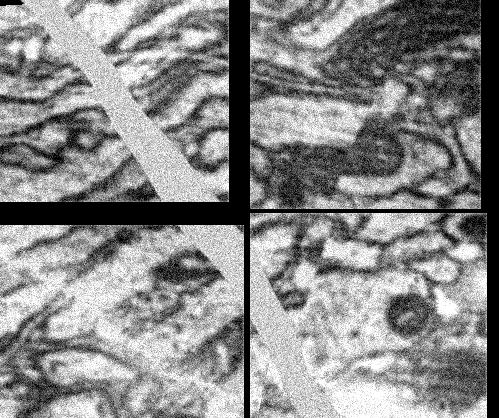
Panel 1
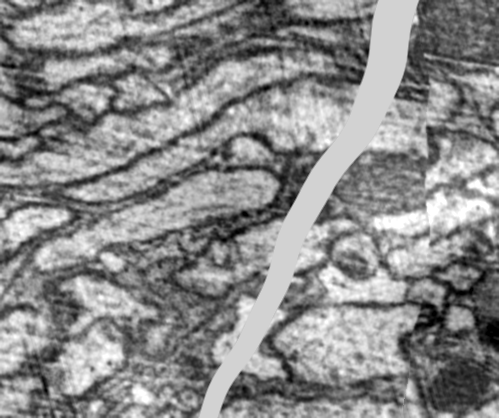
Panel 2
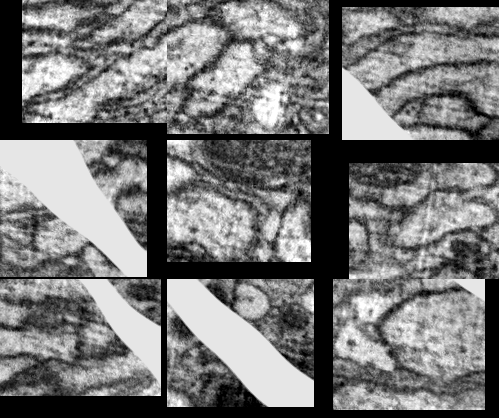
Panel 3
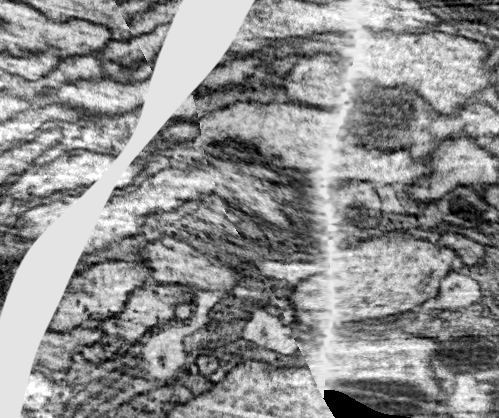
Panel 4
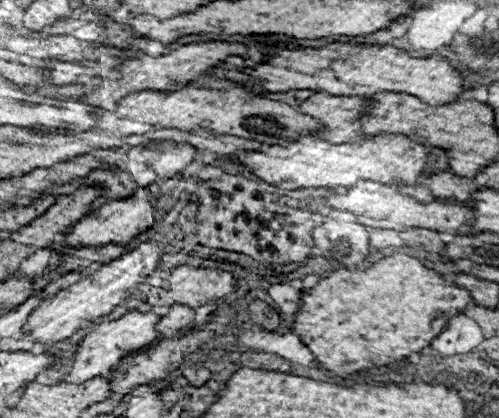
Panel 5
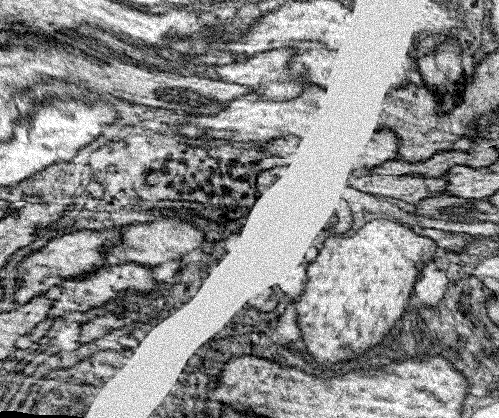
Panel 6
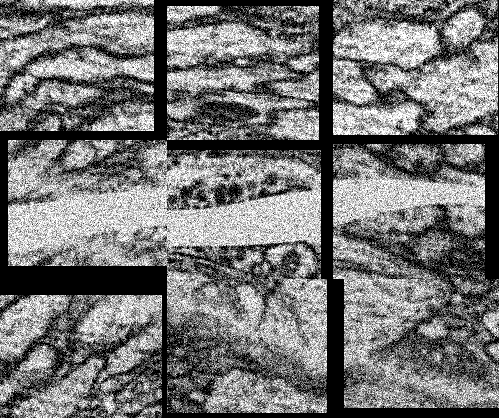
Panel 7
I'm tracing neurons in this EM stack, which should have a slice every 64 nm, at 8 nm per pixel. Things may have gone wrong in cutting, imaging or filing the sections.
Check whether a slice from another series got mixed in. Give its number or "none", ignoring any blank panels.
none

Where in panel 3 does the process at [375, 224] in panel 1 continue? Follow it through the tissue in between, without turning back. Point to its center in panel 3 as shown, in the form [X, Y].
[445, 212]

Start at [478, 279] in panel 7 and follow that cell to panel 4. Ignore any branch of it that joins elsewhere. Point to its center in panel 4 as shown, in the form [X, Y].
[470, 253]

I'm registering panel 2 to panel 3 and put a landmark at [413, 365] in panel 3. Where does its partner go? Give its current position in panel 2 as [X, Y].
[310, 373]

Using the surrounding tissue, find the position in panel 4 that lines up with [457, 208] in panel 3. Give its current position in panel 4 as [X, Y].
[449, 160]

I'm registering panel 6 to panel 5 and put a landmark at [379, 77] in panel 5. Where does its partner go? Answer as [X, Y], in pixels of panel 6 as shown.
[277, 33]

